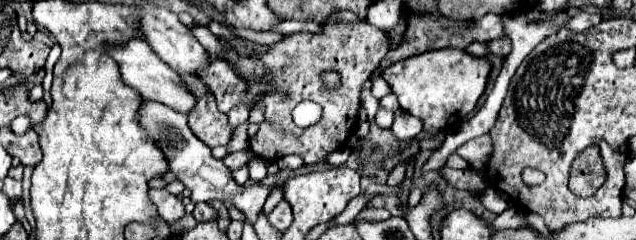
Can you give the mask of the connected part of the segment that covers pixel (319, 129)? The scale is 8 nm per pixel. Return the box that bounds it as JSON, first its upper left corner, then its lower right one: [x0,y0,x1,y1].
[198,21,390,165]

